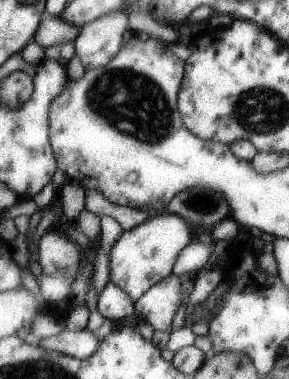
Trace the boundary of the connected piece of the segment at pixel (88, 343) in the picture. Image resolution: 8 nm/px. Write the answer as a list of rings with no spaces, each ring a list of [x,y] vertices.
[[[85,328],[76,332],[64,330],[57,335],[41,338],[38,347],[84,360],[95,353],[99,342],[99,338]]]

